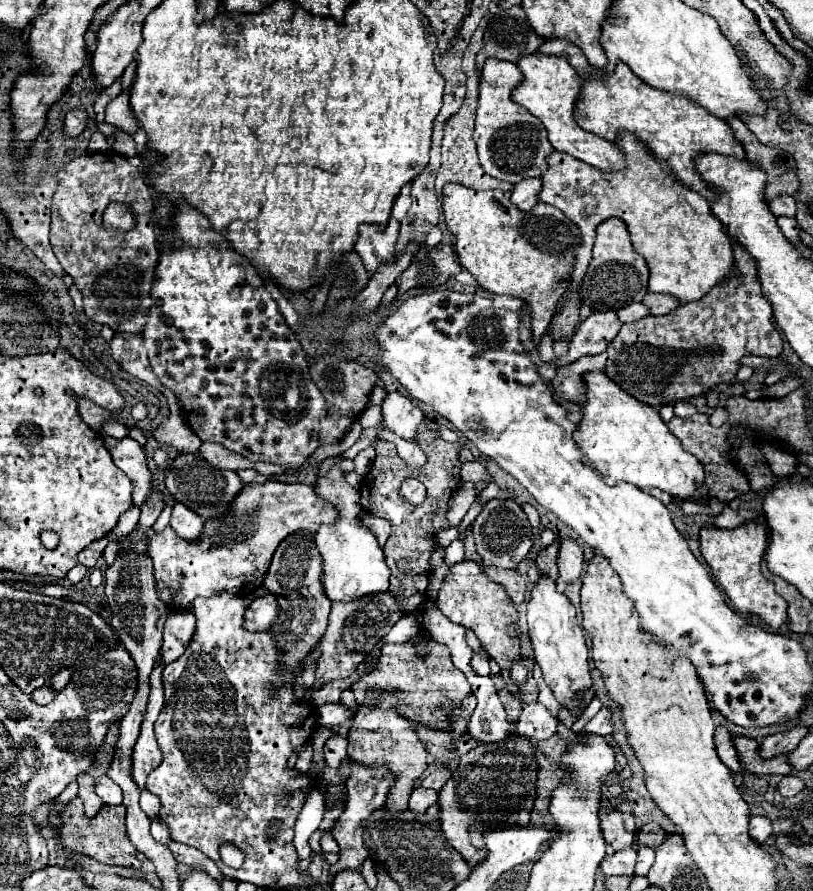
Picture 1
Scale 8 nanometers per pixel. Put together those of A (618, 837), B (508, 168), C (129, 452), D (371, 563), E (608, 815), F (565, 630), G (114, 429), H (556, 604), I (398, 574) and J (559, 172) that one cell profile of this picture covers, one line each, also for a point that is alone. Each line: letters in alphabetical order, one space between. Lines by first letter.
A E
B
C
D
F H
G
I
J

